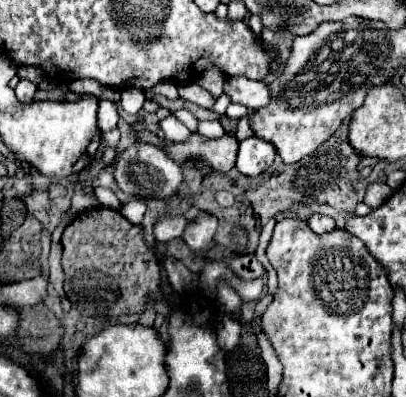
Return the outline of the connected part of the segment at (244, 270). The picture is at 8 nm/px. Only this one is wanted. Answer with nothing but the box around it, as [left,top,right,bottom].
[229,254,265,280]

